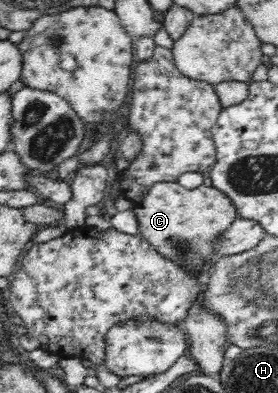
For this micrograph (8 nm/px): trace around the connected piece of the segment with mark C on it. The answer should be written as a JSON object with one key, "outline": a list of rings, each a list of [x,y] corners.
{"outline":[[[158,182],[132,210],[138,220],[139,233],[158,253],[191,271],[199,271],[199,275],[204,275],[200,280],[206,287],[208,271],[216,261],[212,241],[237,218],[232,200],[214,186],[201,184],[198,188],[188,190],[178,182]]]}

